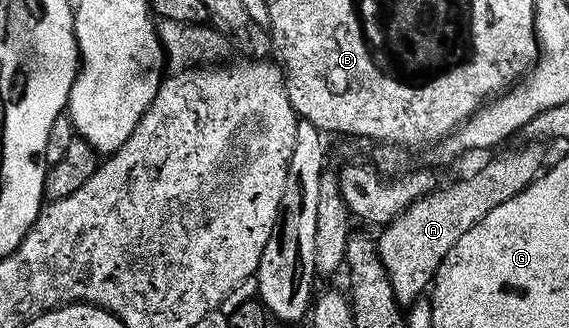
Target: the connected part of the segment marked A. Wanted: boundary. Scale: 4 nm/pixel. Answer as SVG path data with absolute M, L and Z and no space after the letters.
M522 144L519 150L505 150L501 151L503 154L499 158L494 158L487 166L480 167L471 178L466 178L463 182L454 182L447 190L438 188L425 194L419 202L412 203L396 221L385 227L379 233L382 235L377 235L378 255L392 280L396 300L403 308L409 308L414 303L423 301L425 294L422 293L425 290L427 293L433 287L434 277L438 275L438 270L442 266L442 261L448 256L448 252L452 252L452 248L456 248L456 244L460 244L460 240L468 236L468 232L472 232L477 222L484 220L488 212L500 208L500 204L508 204L512 196L520 196L520 192L529 188L543 173L542 161L545 160L546 154L542 151L545 149L541 145Z

